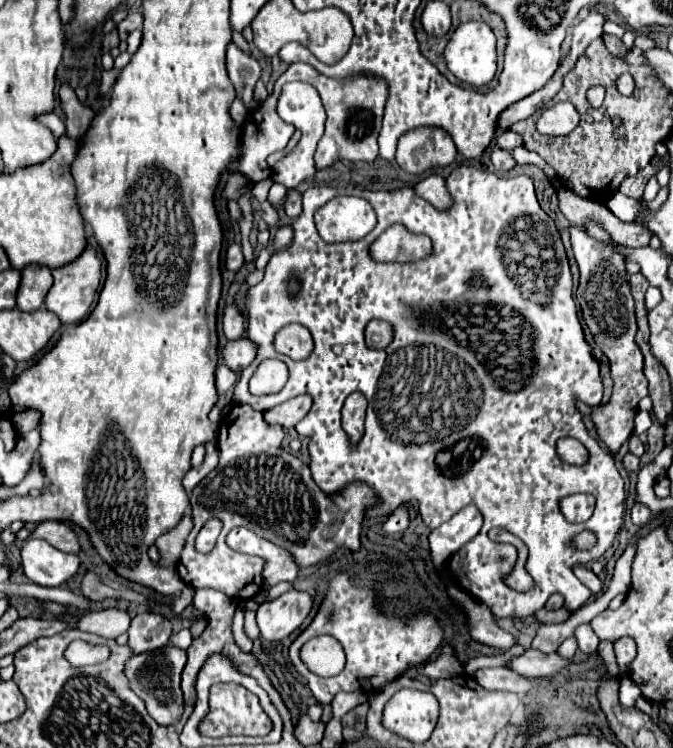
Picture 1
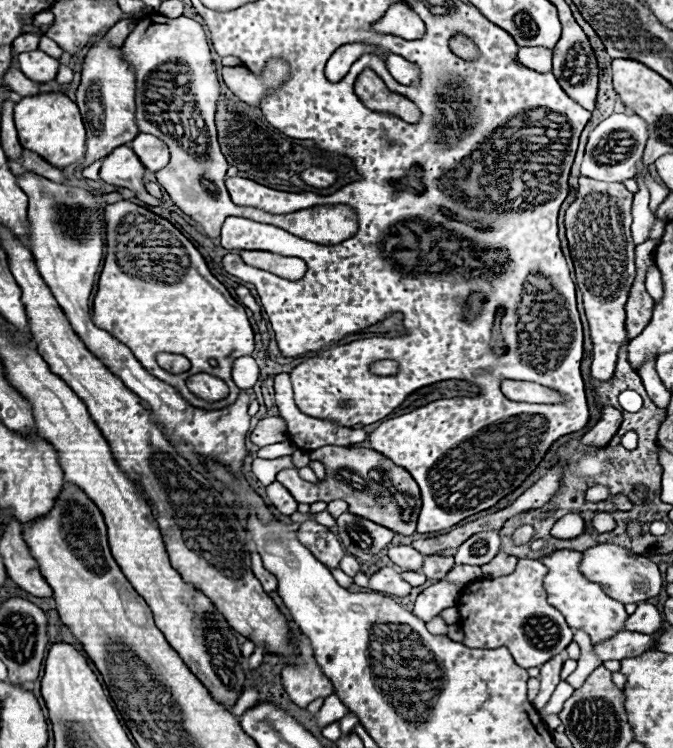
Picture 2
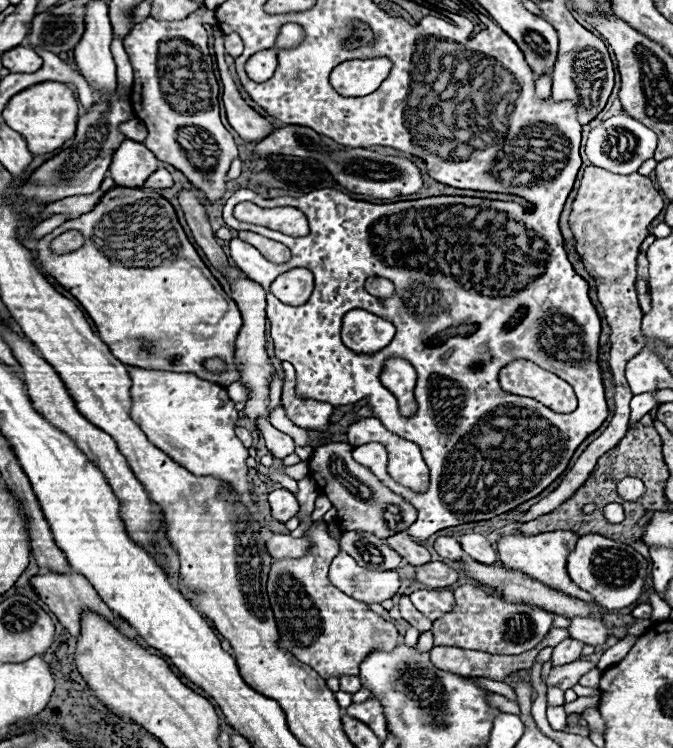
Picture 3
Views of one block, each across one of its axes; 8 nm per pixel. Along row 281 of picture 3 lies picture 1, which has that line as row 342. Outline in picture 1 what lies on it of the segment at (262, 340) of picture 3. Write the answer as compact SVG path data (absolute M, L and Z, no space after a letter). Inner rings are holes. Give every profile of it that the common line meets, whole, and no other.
M248 338L228 342L222 350L224 364L234 372L244 370L254 360L254 356L256 356L256 344L252 344Z

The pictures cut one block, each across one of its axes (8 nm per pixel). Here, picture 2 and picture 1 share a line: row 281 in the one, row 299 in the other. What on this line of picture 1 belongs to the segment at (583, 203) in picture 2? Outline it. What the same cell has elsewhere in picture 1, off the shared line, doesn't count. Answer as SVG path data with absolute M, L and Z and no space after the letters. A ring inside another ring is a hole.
M572 226L570 242L574 258L580 268L580 284L576 290L576 300L582 308L586 326L590 328L596 346L606 354L610 362L610 374L614 380L614 390L608 404L600 404L592 410L592 422L600 442L606 444L608 452L616 454L622 444L634 432L634 416L638 412L638 402L648 394L648 380L642 372L642 352L634 340L636 318L634 318L634 298L630 294L626 260L606 242L596 242L586 230Z

